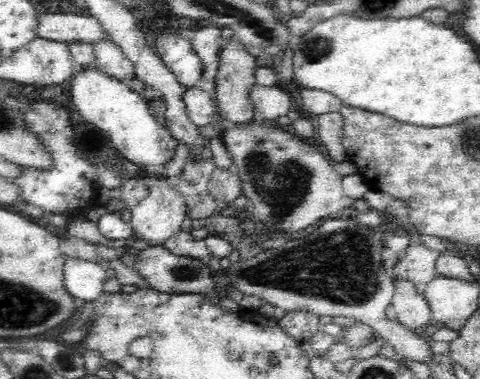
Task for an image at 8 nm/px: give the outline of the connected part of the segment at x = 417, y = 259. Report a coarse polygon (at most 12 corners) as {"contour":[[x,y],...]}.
{"contour":[[411,245],[389,271],[423,293],[441,251]]}

